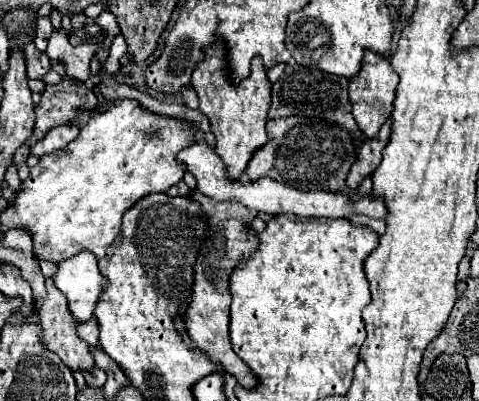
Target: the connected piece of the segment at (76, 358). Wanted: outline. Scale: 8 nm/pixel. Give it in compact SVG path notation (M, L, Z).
M47 279L47 297L37 309L41 317L41 343L57 353L61 361L73 371L91 371L93 357L89 345L77 337L77 323L69 313L65 295Z

